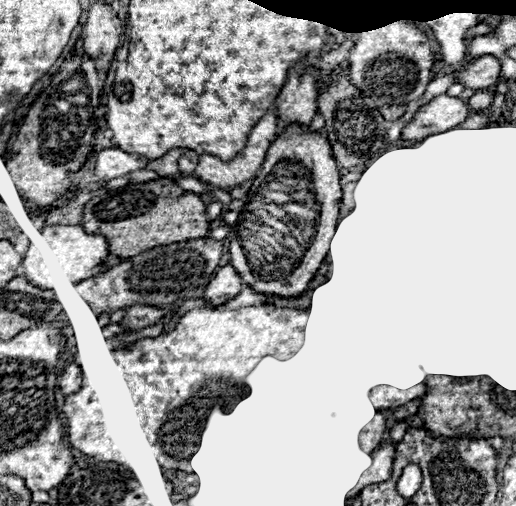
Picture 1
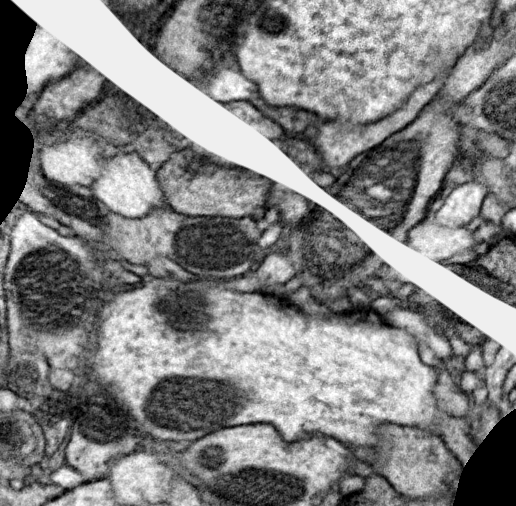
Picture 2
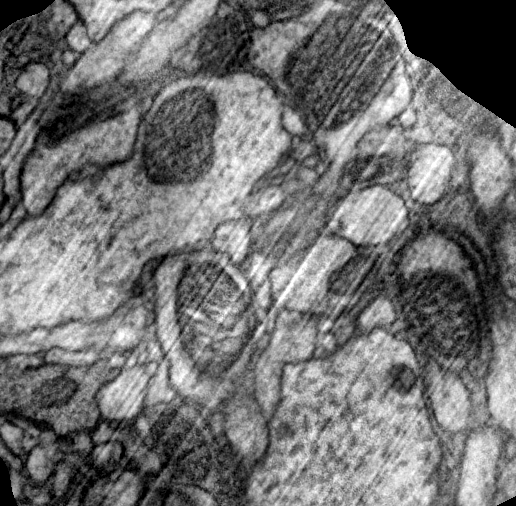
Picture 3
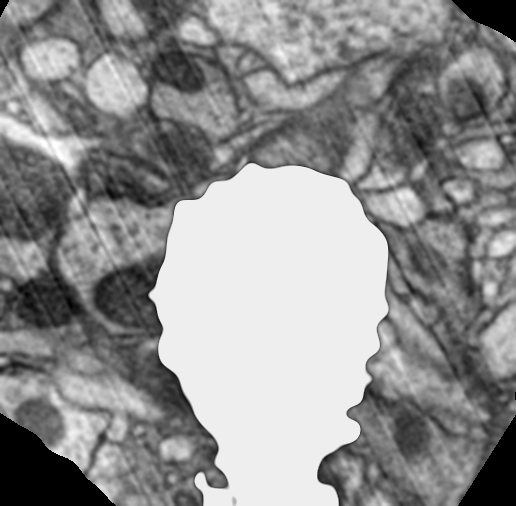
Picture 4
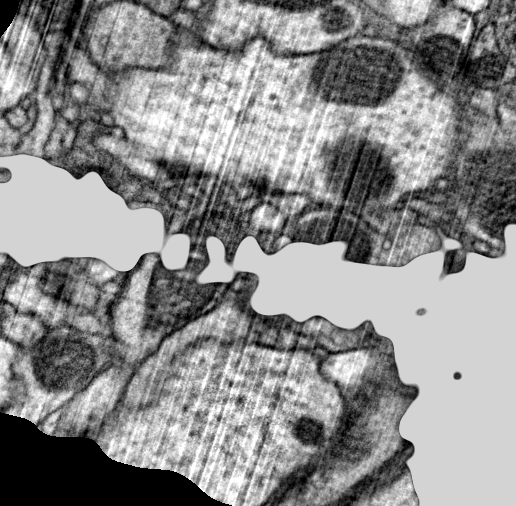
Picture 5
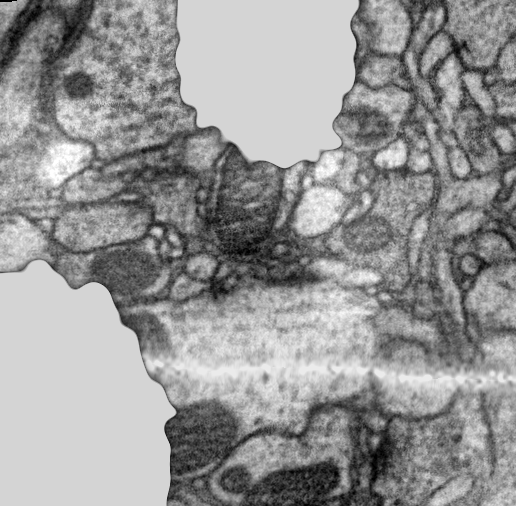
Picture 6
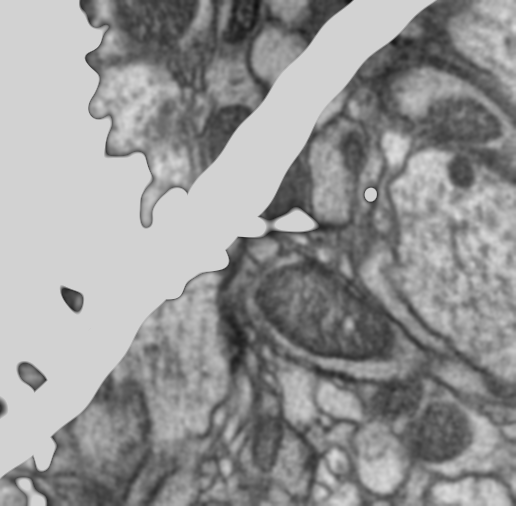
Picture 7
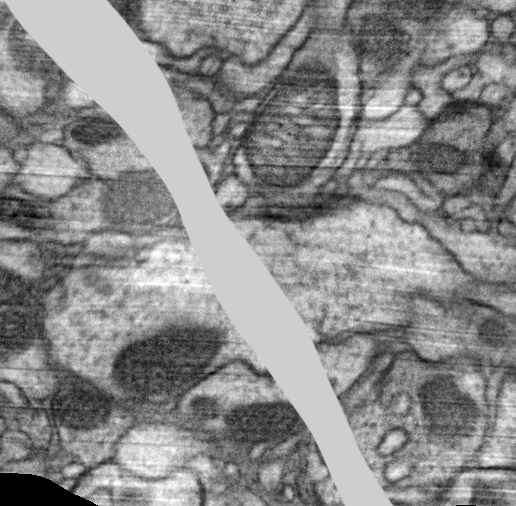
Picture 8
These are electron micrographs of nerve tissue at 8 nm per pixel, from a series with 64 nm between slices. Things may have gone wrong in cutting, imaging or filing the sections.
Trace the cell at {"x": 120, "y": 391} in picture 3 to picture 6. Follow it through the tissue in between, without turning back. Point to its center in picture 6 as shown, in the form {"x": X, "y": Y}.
{"x": 318, "y": 208}

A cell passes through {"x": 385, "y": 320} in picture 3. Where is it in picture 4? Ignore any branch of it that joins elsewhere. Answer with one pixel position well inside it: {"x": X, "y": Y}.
{"x": 192, "y": 31}

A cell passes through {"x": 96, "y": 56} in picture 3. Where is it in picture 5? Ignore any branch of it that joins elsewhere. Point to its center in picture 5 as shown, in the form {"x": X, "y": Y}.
{"x": 406, "y": 0}

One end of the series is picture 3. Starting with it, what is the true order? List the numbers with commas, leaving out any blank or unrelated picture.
3, 4, 1, 8, 7, 2, 5, 6

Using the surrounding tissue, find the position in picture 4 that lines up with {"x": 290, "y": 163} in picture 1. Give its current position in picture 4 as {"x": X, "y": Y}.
{"x": 341, "y": 119}

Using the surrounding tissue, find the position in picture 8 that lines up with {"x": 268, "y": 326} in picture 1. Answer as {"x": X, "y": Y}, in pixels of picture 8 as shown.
{"x": 273, "y": 239}

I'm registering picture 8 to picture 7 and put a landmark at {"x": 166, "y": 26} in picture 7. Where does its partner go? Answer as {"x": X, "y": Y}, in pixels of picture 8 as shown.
{"x": 5, "y": 297}

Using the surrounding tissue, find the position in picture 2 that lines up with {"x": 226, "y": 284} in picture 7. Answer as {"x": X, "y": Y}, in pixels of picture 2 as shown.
{"x": 304, "y": 314}

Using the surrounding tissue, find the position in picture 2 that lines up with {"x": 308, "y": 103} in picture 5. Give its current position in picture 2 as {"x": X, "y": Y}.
{"x": 236, "y": 379}

